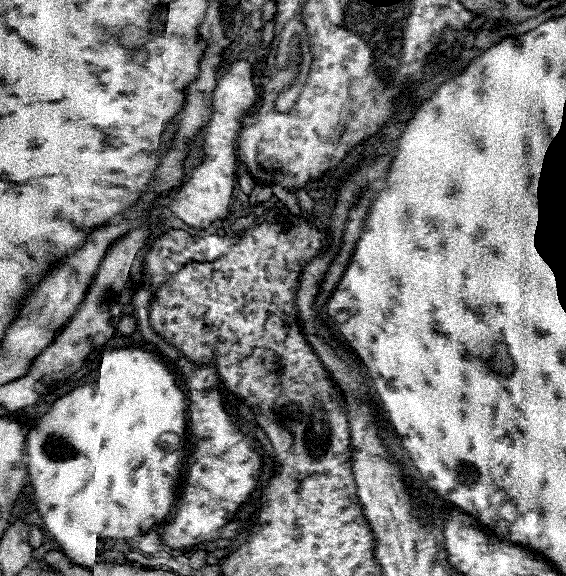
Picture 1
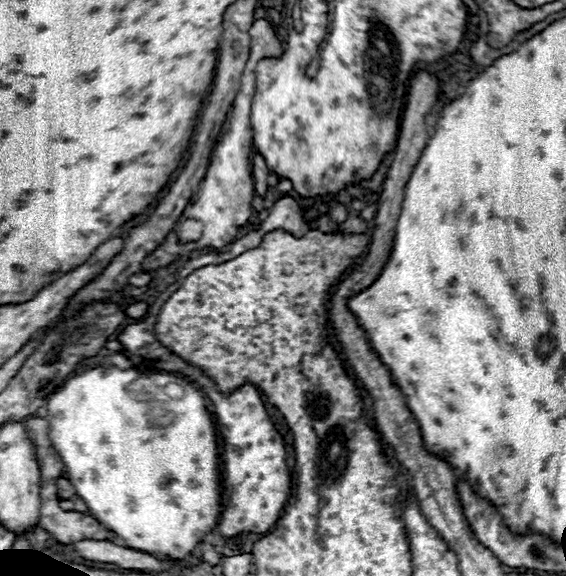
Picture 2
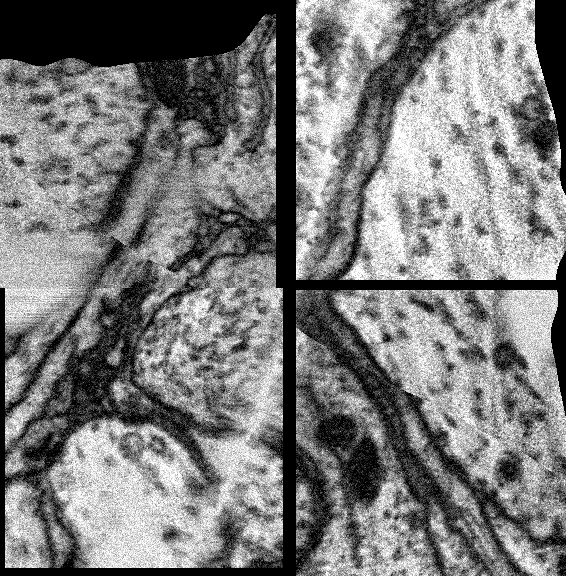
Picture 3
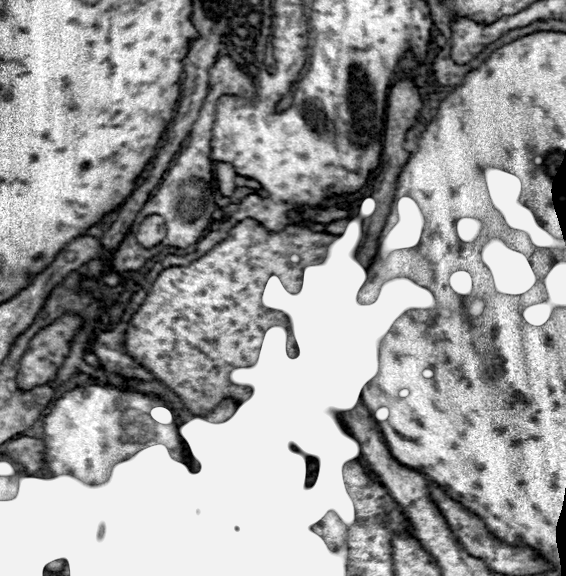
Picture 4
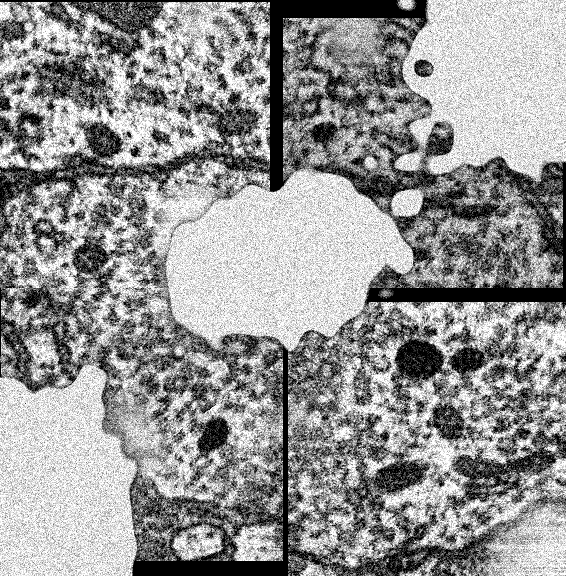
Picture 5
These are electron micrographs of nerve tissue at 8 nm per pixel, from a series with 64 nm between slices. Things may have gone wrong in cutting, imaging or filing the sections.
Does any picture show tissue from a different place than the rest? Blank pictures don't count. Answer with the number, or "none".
5

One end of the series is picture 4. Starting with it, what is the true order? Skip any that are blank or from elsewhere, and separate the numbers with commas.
4, 2, 3, 1

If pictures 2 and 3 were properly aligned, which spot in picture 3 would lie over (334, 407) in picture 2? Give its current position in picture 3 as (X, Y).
(360, 433)

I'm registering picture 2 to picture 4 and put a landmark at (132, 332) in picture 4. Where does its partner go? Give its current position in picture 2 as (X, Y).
(158, 325)

